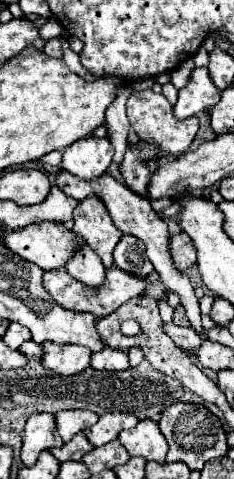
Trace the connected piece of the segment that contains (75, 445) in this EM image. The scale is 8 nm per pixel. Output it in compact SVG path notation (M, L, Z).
M80 432L76 434L68 444L64 444L62 448L52 448L50 452L56 456L56 460L60 462L68 462L68 460L82 460L82 456L86 452L90 452L94 446L88 442L86 434Z

